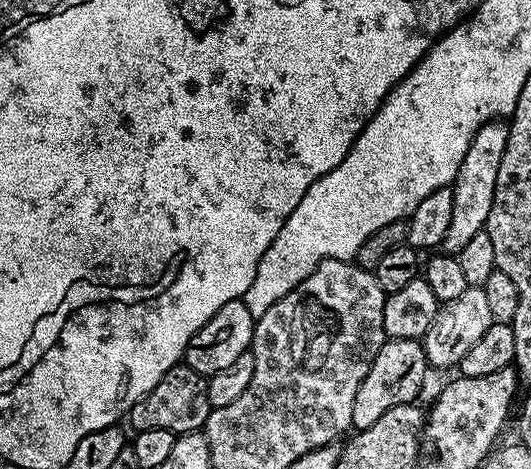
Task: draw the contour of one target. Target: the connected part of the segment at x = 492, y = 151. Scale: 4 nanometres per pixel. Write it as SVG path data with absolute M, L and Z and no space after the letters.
M502 119L493 120L477 130L469 150L465 150L461 170L457 170L453 185L453 216L441 245L444 253L457 254L473 239L473 234L486 229L489 210L493 206L493 190L497 186L497 170L501 166L501 154L505 154L508 138L508 125Z

